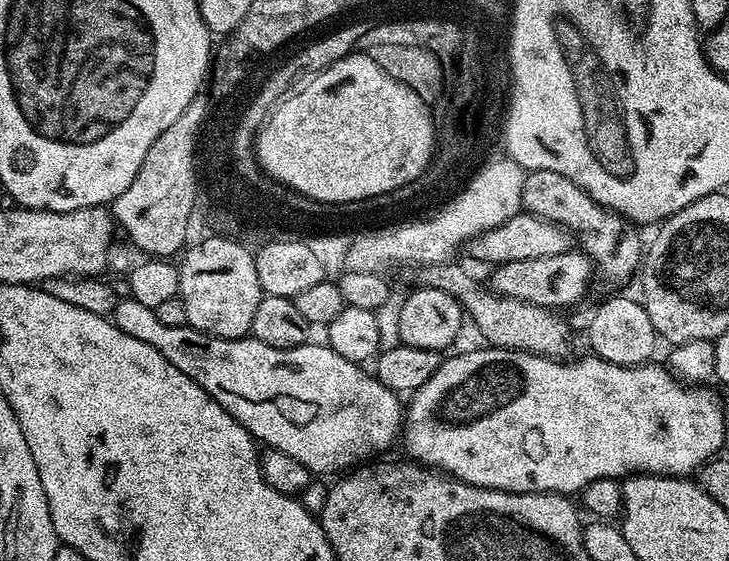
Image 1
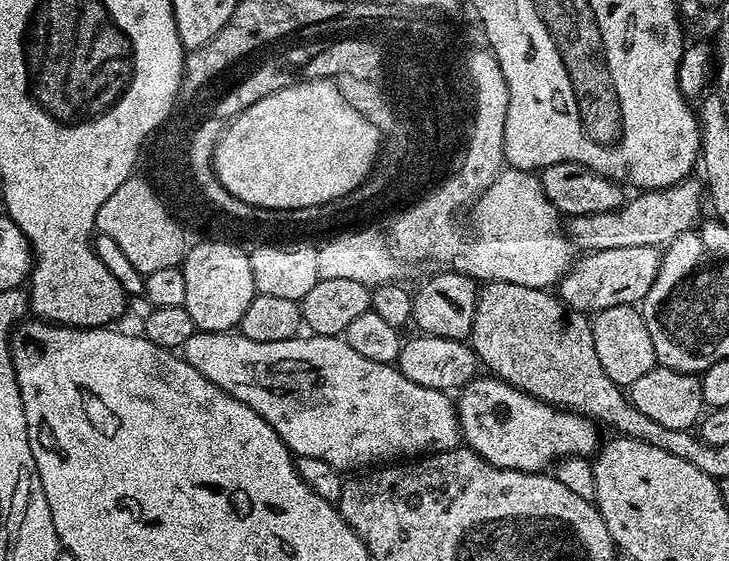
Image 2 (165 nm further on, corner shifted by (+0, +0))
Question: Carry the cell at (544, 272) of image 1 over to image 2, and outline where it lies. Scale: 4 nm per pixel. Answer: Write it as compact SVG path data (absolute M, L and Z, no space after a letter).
M654 245L622 246L621 249L602 250L601 252L581 255L581 260L579 257L568 269L566 275L560 277L558 295L568 307L585 314L595 314L610 306L639 305L646 298L646 294L658 278L661 255L661 249Z

